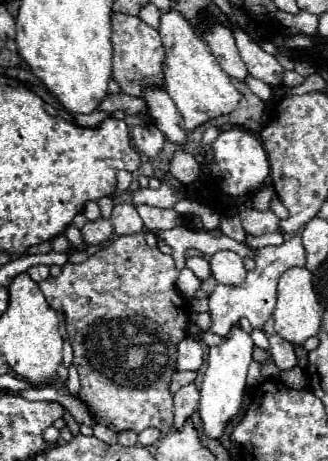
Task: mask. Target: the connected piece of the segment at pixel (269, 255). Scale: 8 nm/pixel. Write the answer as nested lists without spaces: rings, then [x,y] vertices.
[[[294,236],[294,238],[286,240],[282,246],[264,246],[264,248],[250,248],[250,250],[256,256],[254,258],[256,268],[252,272],[248,272],[246,280],[242,284],[236,284],[236,286],[216,286],[214,294],[210,296],[210,314],[212,314],[210,332],[218,334],[218,336],[226,336],[230,332],[232,324],[236,324],[240,316],[246,316],[254,330],[264,330],[264,324],[272,316],[274,306],[276,306],[276,284],[278,284],[278,278],[288,268],[302,266],[304,264],[304,256],[306,256],[300,236]]]

